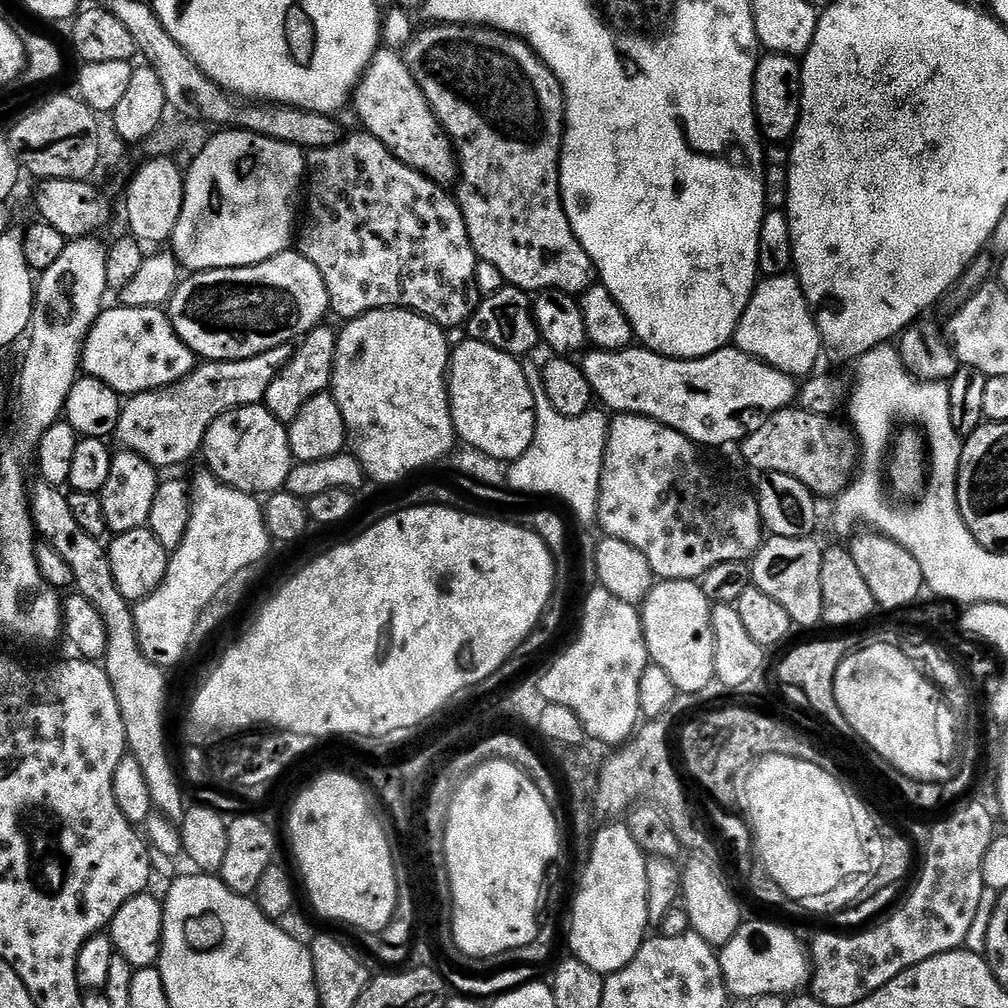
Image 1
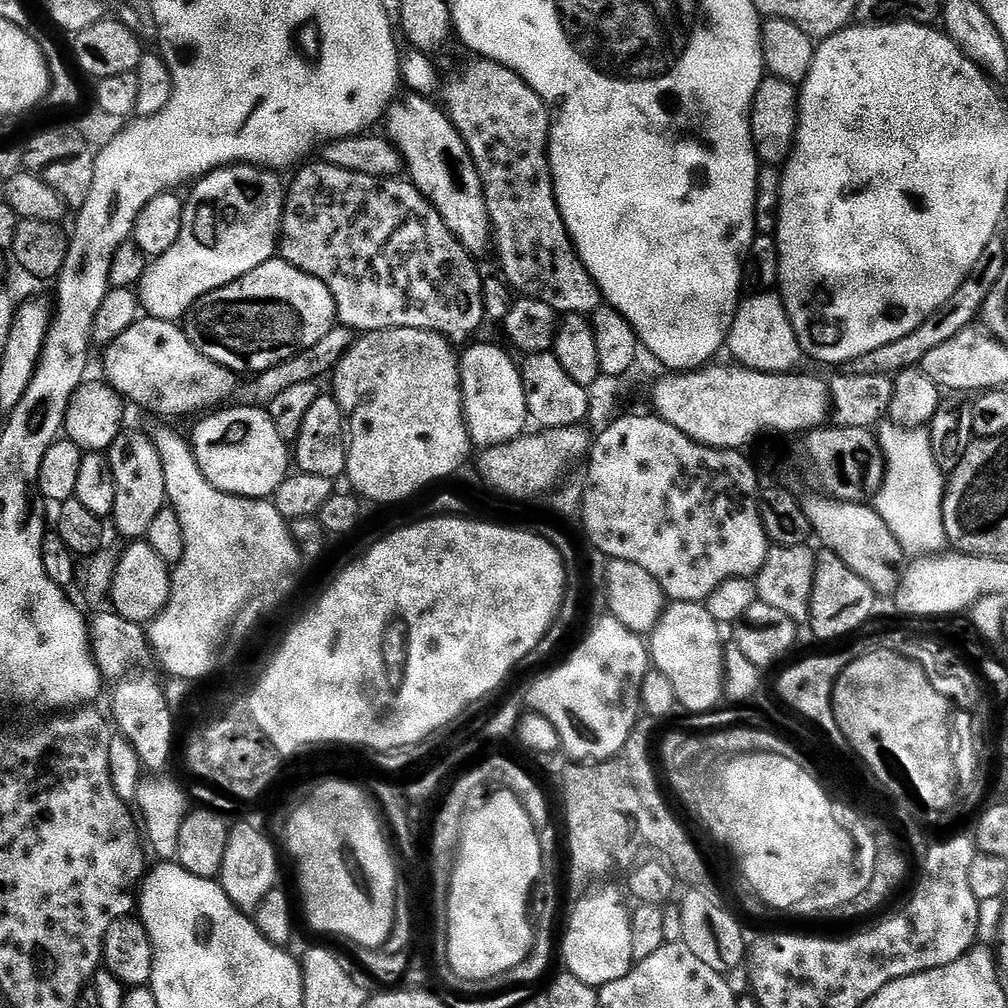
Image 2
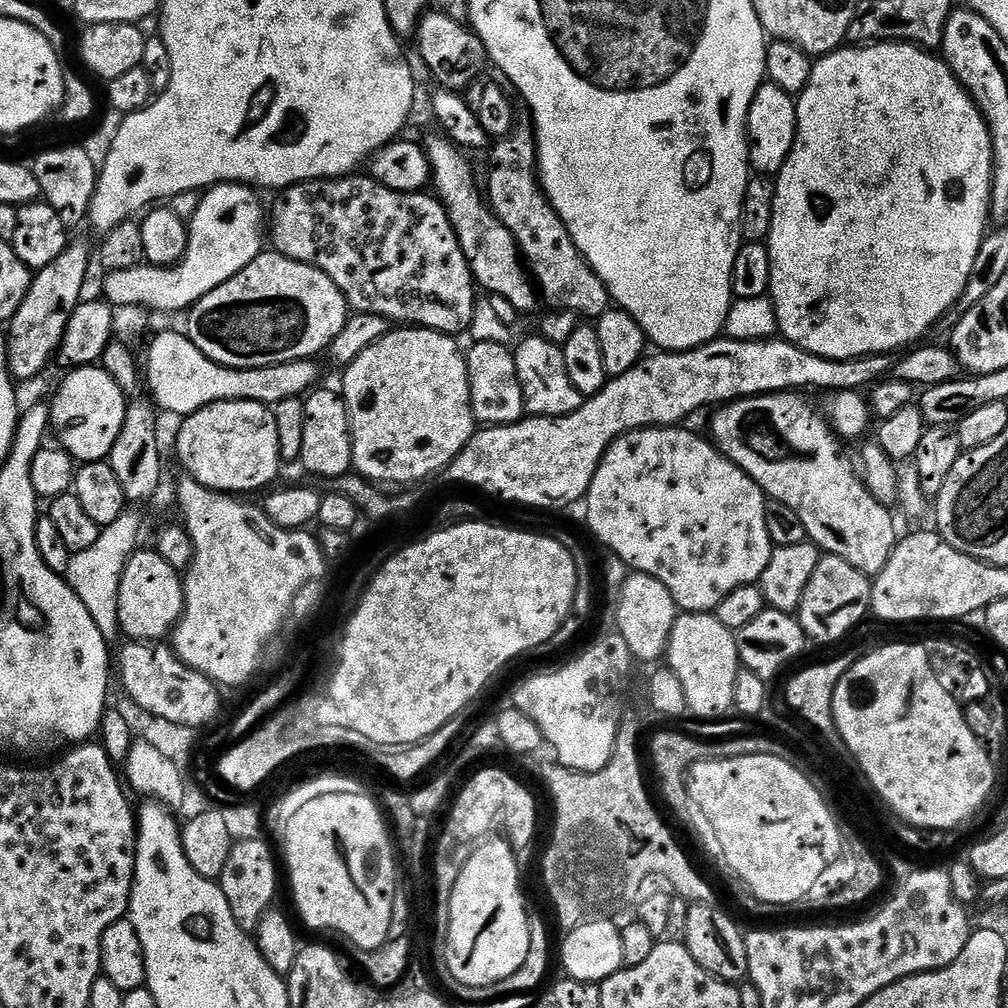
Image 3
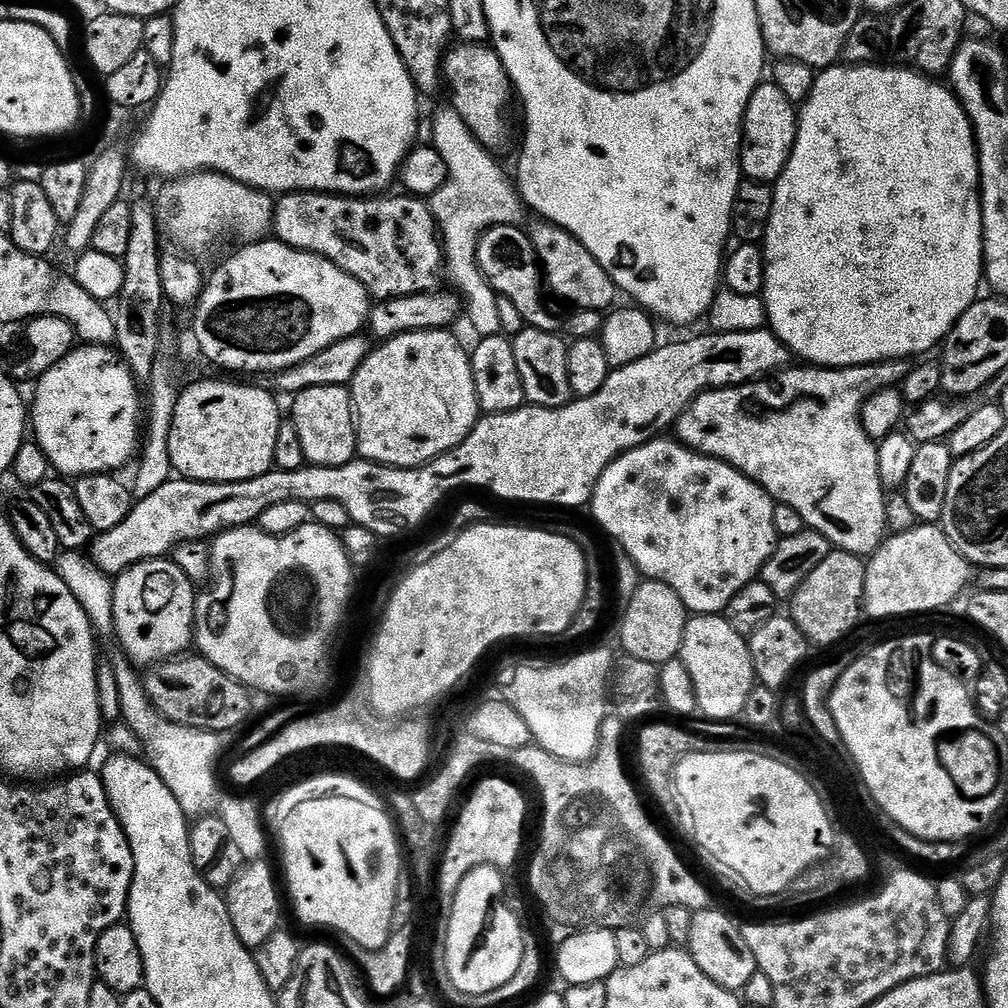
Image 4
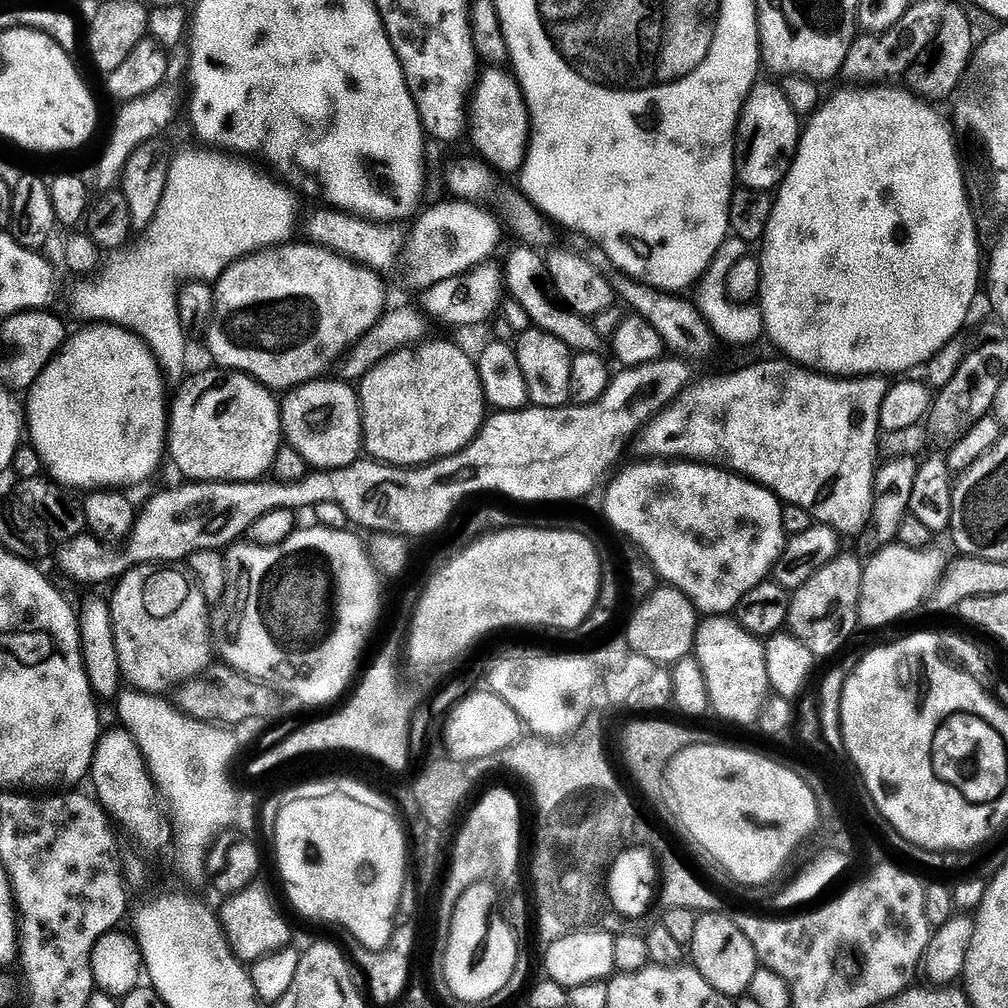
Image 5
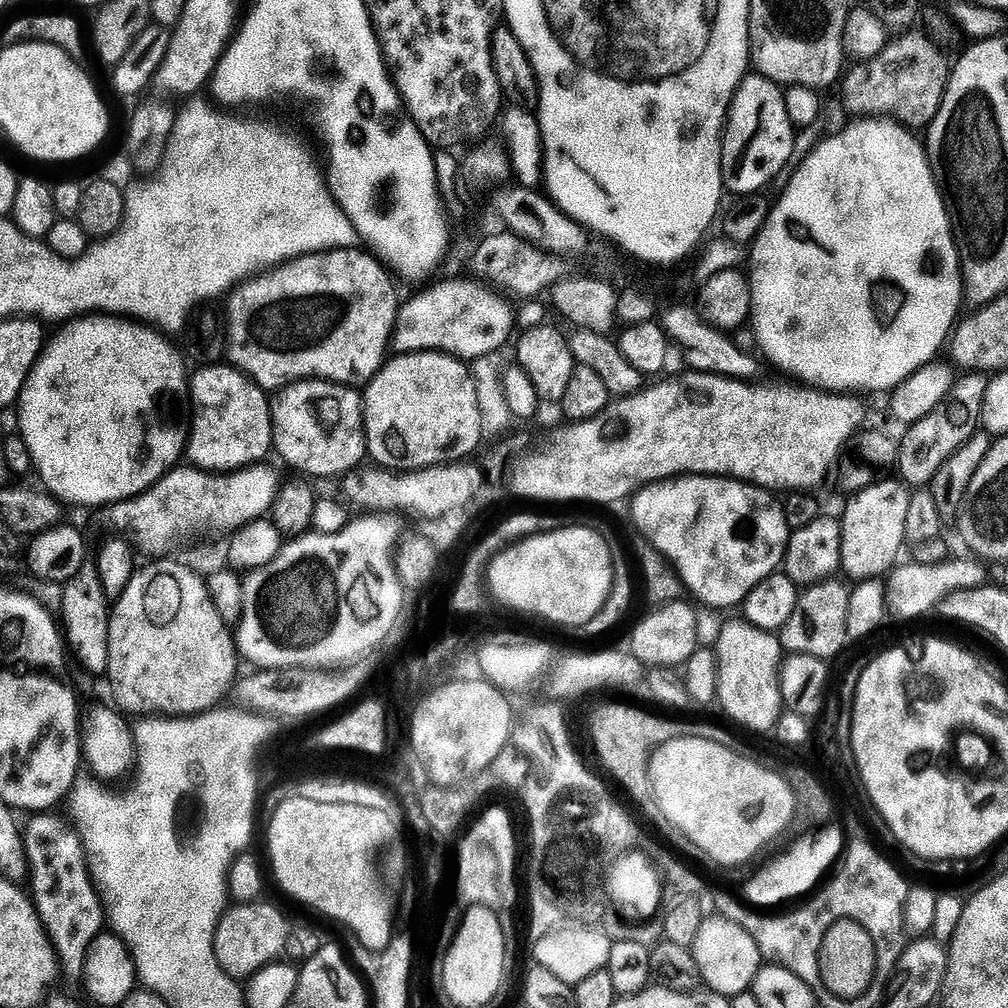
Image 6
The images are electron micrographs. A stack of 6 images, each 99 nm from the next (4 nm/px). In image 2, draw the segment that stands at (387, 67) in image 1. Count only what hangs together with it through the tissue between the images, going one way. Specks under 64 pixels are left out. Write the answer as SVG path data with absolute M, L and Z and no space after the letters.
M408 94L406 96L405 100L397 99L386 113L387 139L403 156L403 163L406 165L407 175L410 174L408 176L411 182L436 207L438 214L454 234L454 238L458 238L458 242L473 258L480 258L487 248L489 251L493 247L494 237L492 223L484 201L482 178L478 174L476 163L472 161L472 155L466 142L460 137L459 130L452 124L445 111L439 107L436 109L427 95Z

